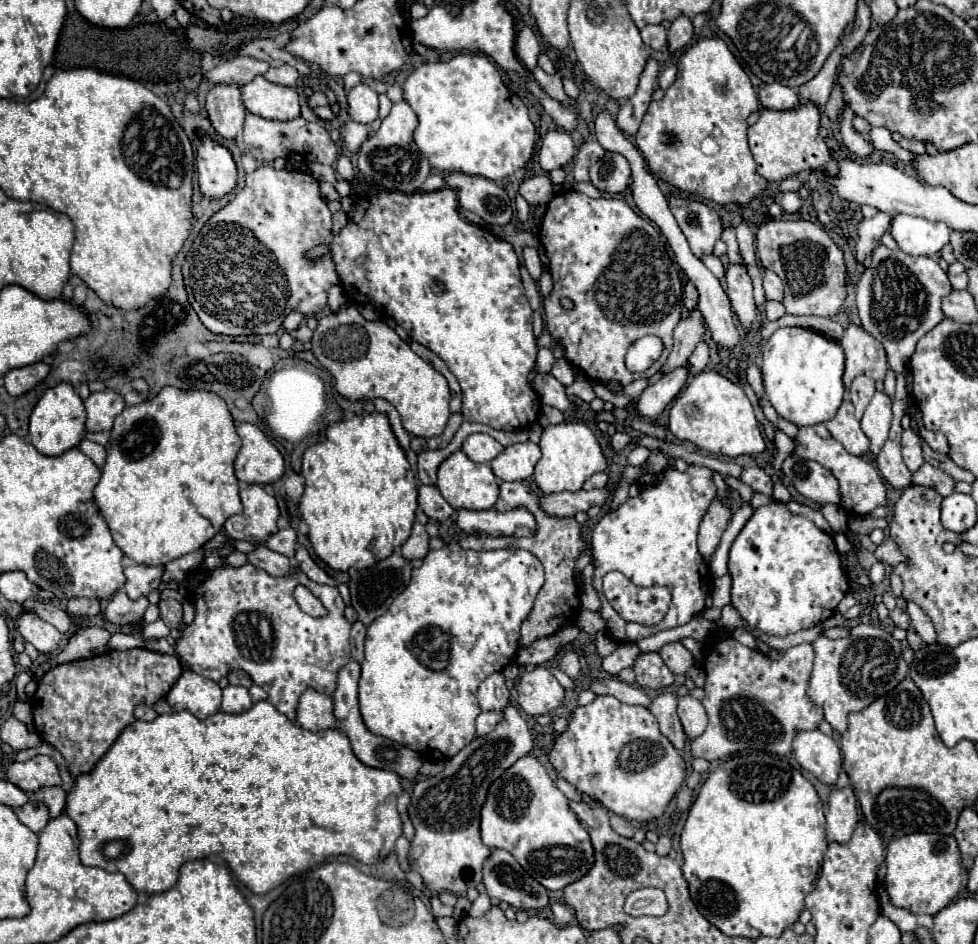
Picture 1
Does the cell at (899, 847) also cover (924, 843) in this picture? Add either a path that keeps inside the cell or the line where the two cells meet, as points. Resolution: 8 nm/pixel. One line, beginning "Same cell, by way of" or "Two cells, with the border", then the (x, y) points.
Same cell, by way of (905, 856)

